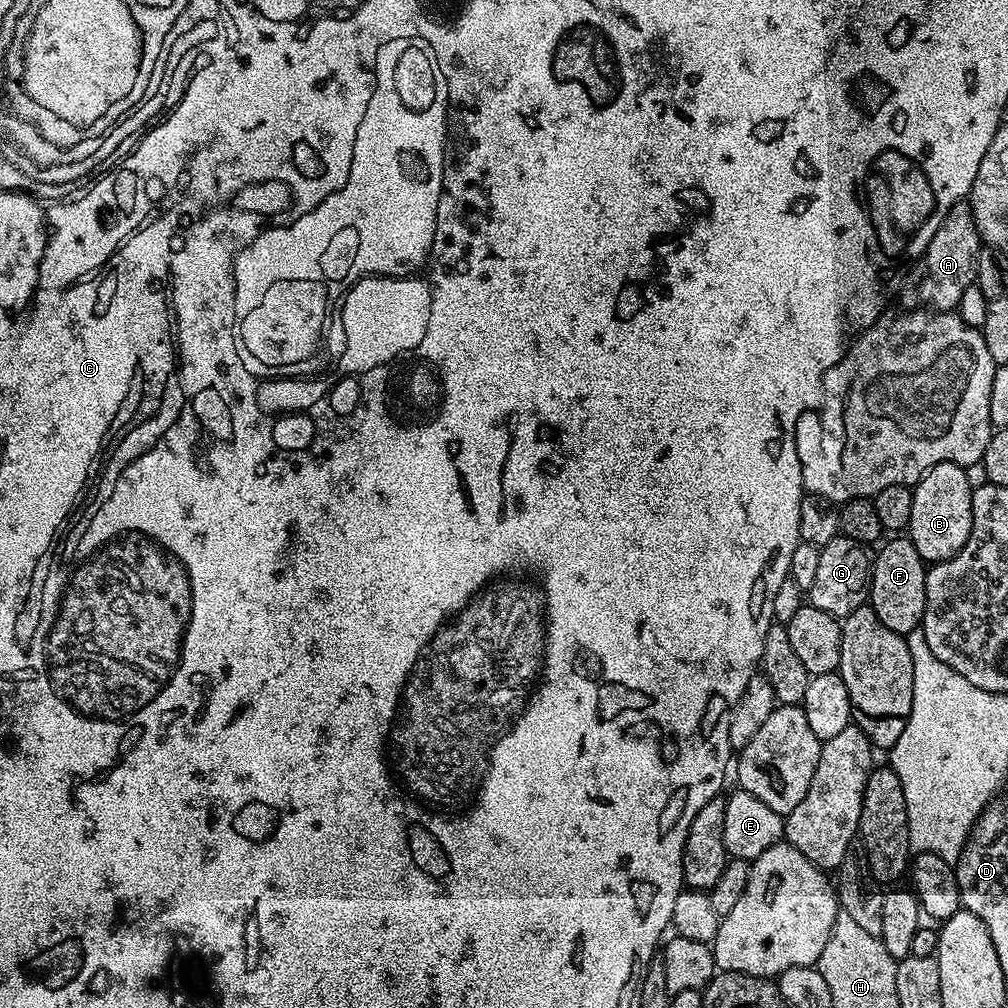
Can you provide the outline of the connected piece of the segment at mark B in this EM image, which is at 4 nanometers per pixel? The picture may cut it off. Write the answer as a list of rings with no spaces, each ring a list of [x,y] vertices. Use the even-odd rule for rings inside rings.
[[[958,464],[934,466],[912,488],[914,510],[910,510],[906,532],[923,560],[948,560],[962,550],[972,529],[972,490],[964,468]]]

